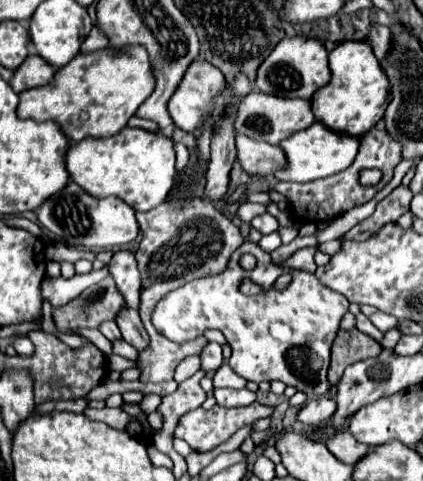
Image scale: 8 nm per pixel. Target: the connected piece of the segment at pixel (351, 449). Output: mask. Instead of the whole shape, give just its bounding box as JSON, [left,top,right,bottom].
[326,431,370,465]

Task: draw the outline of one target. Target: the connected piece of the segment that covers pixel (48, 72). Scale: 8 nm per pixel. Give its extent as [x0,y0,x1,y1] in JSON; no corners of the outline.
[10,55,56,93]

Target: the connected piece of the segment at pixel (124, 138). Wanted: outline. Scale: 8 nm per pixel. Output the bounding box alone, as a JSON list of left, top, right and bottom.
[66,127,176,211]

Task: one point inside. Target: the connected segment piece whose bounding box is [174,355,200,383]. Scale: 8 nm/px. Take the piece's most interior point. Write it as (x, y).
(190, 365)

